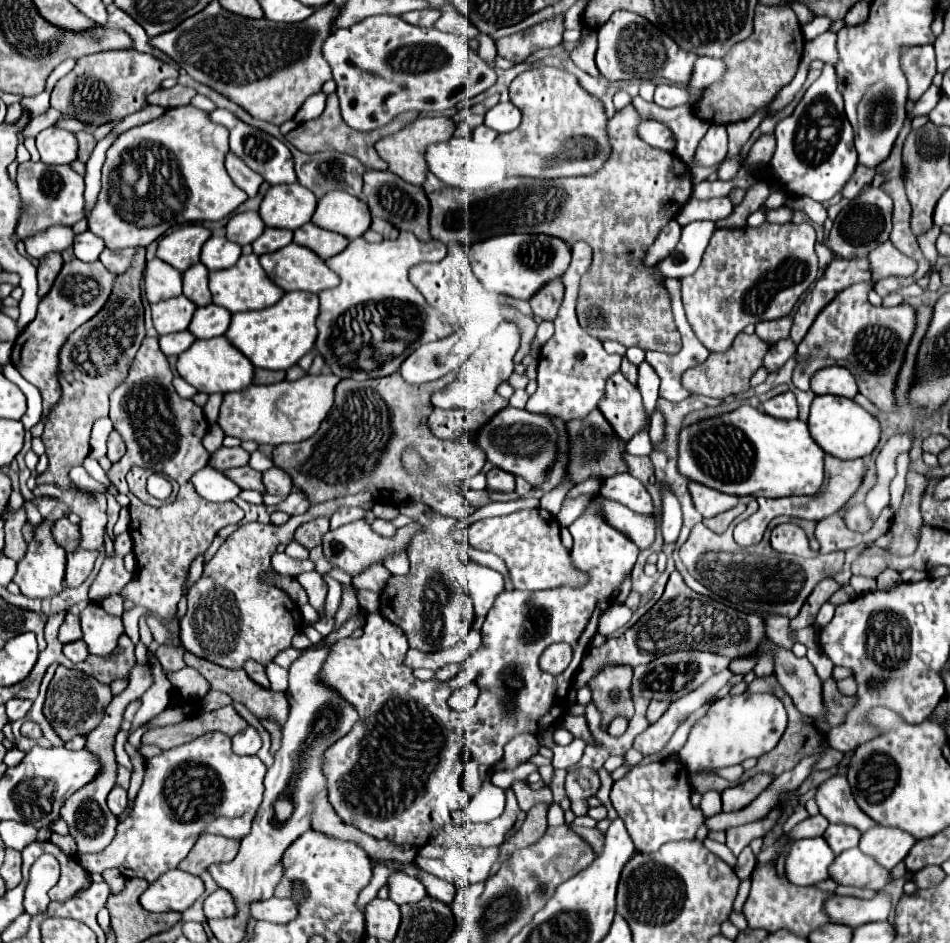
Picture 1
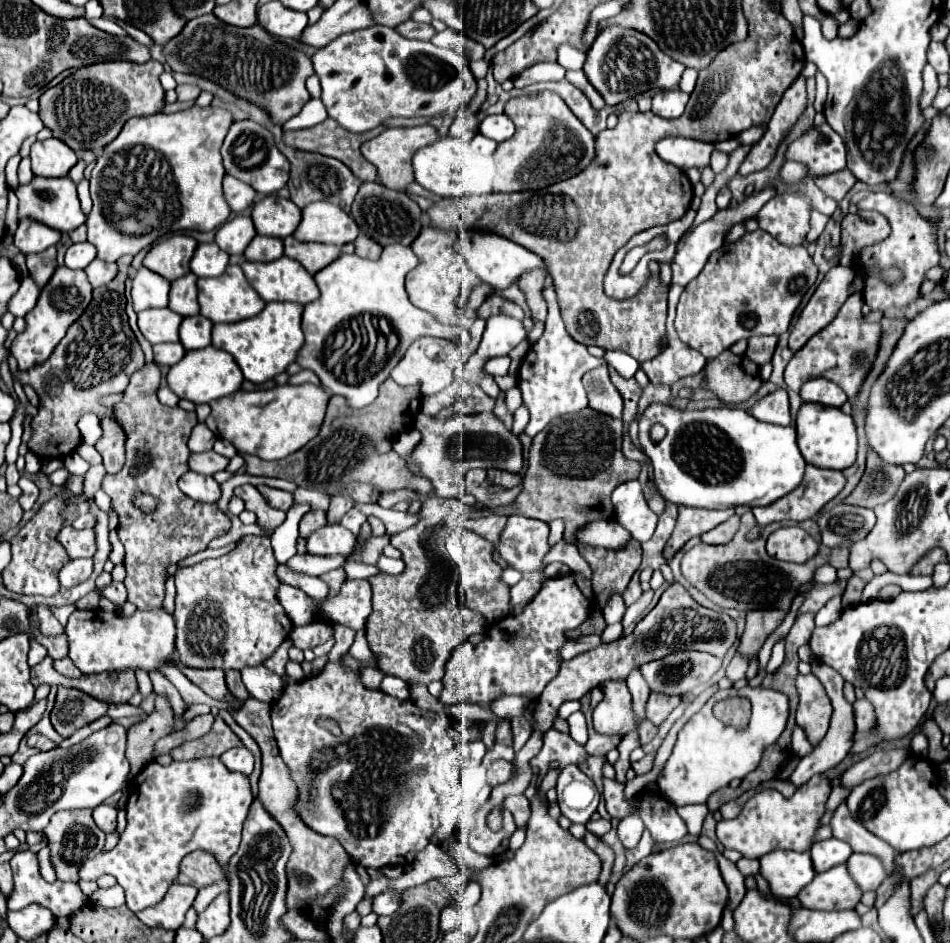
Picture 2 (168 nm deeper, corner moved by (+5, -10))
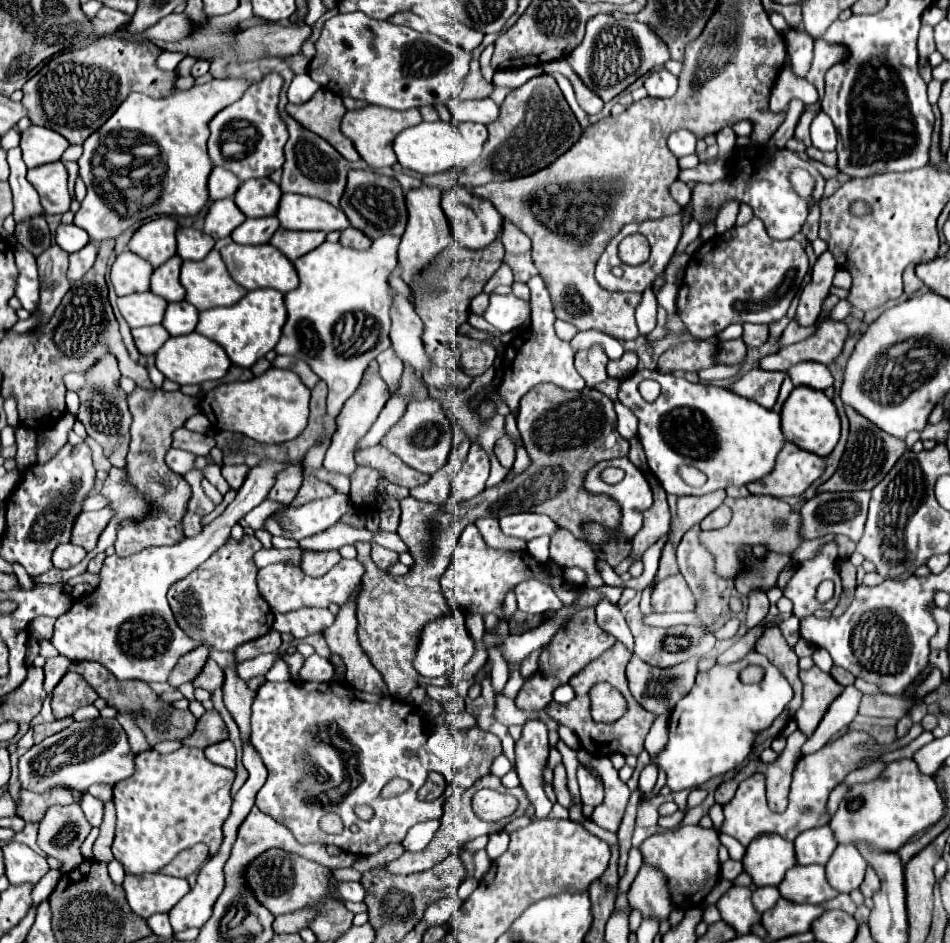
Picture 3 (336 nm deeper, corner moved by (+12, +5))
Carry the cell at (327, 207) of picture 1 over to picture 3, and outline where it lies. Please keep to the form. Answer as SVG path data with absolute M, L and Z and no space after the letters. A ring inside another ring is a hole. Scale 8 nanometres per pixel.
M282 194L278 206L280 226L286 230L346 230L350 226L346 214L320 198L302 194Z

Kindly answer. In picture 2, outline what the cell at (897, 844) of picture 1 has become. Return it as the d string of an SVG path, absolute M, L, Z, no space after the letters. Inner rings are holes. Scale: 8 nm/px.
M853 853L847 861L847 869L863 891L875 891L887 877L883 863L869 853Z

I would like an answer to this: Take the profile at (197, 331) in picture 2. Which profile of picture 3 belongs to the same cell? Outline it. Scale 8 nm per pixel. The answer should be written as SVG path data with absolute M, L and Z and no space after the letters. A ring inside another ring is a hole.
M186 300L168 304L162 326L170 332L170 336L190 334L196 328L196 324L198 324L198 310L192 304L188 304Z

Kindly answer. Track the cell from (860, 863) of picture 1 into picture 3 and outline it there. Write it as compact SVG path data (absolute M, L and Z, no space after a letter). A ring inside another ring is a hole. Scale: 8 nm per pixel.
M818 864L790 868L778 890L782 898L796 904L824 904L826 900L838 896L838 892L834 892L834 888L830 888L830 884L826 882L824 866Z

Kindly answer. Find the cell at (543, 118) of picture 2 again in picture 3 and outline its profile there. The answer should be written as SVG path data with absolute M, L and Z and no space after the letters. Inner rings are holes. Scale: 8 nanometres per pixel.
M542 74L512 90L500 106L500 116L488 126L488 142L476 162L460 172L458 182L476 188L486 182L504 182L534 174L562 156L580 136L582 128L566 104L554 76Z

